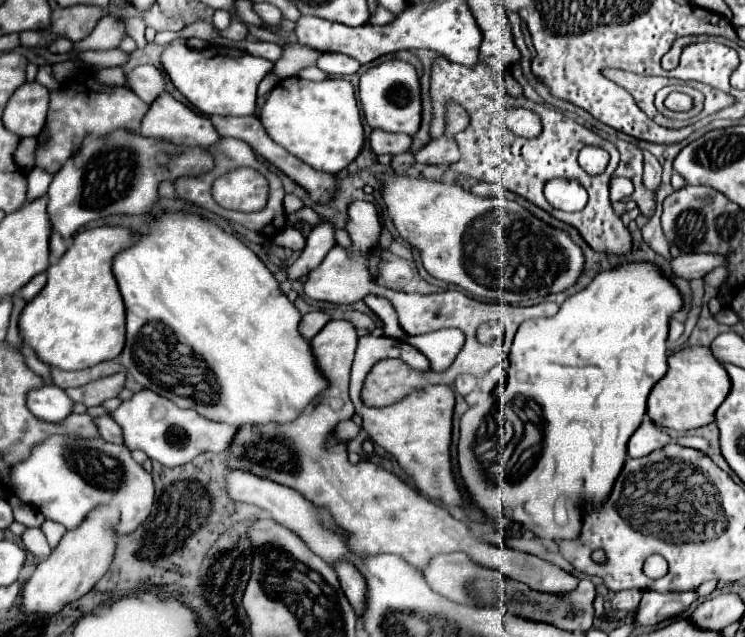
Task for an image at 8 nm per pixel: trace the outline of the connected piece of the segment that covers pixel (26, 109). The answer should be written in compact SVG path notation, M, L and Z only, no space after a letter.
M23 83L7 101L3 123L19 137L37 137L45 125L49 107L49 89L33 83Z

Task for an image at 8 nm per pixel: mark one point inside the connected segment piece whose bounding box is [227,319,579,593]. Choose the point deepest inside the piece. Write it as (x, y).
(378, 513)

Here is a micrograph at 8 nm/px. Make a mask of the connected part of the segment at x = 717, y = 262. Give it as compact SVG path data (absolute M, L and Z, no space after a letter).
M687 253L673 259L673 271L685 279L703 279L709 271L717 267L727 267L727 259L715 253Z

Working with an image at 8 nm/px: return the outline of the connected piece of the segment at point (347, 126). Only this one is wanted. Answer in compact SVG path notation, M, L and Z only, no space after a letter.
M281 79L269 93L259 117L267 135L275 143L285 147L307 165L333 175L355 161L365 141L359 109L355 105L355 91L345 79Z

